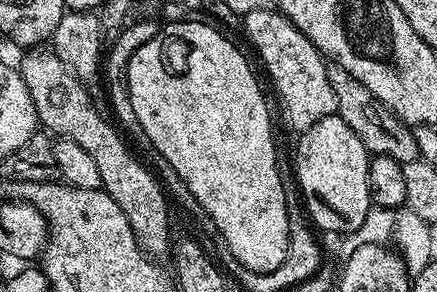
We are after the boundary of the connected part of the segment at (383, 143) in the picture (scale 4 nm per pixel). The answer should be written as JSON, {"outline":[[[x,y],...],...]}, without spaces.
{"outline":[[[336,64],[327,65],[327,80],[331,80],[331,88],[335,91],[335,100],[337,101],[337,113],[363,140],[365,149],[370,155],[386,154],[400,162],[418,161],[417,138],[412,129],[406,126],[396,114],[392,114],[378,98],[365,87],[351,72],[347,72],[343,67]]]}

